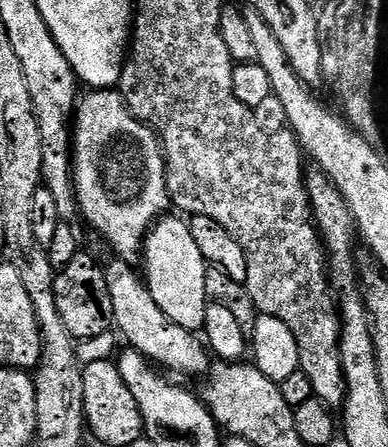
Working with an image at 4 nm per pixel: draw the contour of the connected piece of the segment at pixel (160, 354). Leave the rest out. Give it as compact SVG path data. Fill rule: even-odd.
M119 257L111 261L112 264L104 267L104 276L110 293L110 305L114 305L112 321L123 342L125 339L128 342L125 344L131 350L142 353L157 368L167 369L169 372L177 371L180 375L207 372L210 367L210 352L205 340L197 332L187 331L170 321L170 317L166 317L166 313L162 313L162 309L154 305L154 297L150 297L147 282L141 278L137 270L135 273L129 262Z

